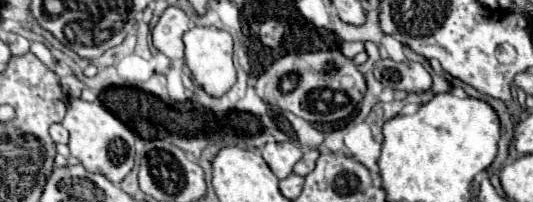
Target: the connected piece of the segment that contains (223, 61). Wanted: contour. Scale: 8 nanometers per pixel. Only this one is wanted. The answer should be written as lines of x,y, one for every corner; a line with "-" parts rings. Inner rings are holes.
192,27
184,33
186,65
190,67
196,83
214,97
224,95
236,83
236,69
232,63
232,35
216,27

